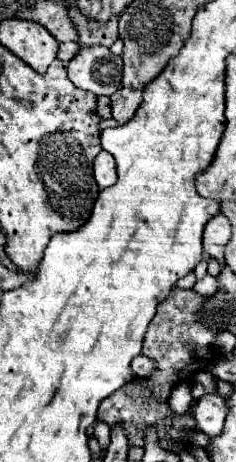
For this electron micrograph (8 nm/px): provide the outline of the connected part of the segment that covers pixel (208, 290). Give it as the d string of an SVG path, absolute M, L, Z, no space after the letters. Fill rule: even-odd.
M207 274L203 279L198 280L193 290L200 294L200 295L206 295L206 297L213 295L218 288L218 282L217 279L213 276L209 276L210 274Z

